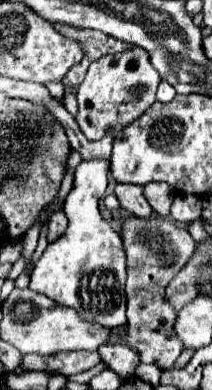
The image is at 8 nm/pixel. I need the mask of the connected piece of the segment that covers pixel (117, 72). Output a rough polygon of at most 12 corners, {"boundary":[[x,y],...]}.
{"boundary":[[142,47],[106,55],[78,87],[88,141],[116,137],[154,101]]}

